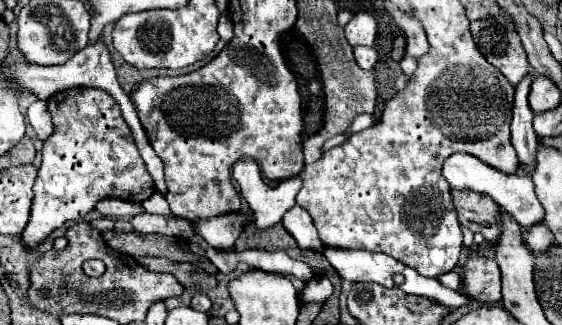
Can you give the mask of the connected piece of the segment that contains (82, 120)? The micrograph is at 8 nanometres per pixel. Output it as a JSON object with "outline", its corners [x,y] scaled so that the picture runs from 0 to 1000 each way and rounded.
{"outline":[[[165,268],[116,274],[87,305],[87,348],[98,409],[73,465],[77,502],[62,551],[55,668],[37,717],[44,766],[69,760],[101,698],[151,668],[187,606],[251,625],[276,594],[272,551],[254,508],[212,317],[190,280]]]}

